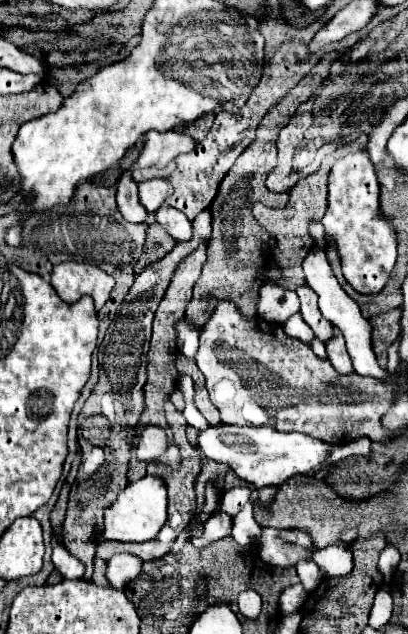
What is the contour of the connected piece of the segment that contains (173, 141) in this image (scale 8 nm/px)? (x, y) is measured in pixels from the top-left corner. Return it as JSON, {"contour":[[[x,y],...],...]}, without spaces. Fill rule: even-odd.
{"contour":[[[148,131],[146,133],[146,145],[138,157],[138,161],[132,165],[132,169],[142,169],[142,167],[166,167],[170,161],[174,161],[182,153],[190,153],[196,145],[196,141],[178,131]]]}

